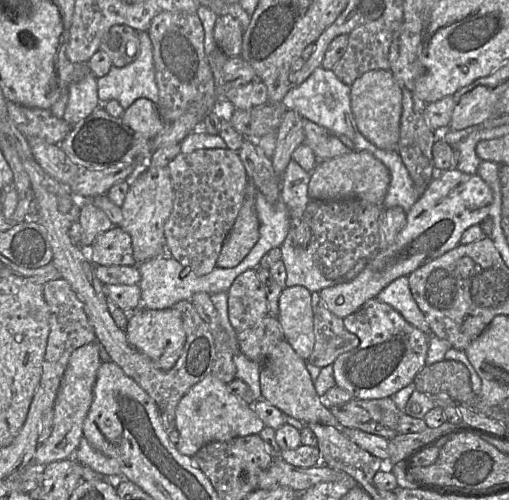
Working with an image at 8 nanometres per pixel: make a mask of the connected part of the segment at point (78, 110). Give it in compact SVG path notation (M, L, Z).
M90 72L81 80L70 84L63 119L73 127L100 106L96 78Z

